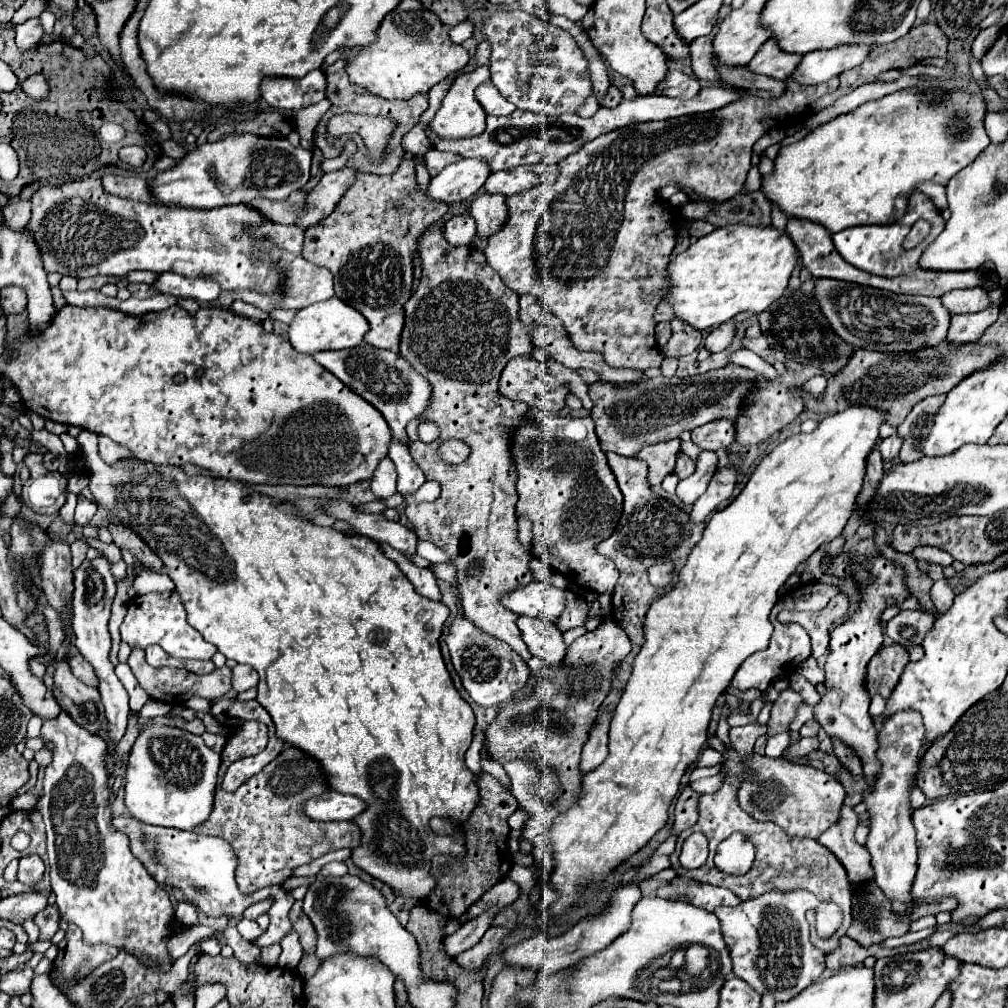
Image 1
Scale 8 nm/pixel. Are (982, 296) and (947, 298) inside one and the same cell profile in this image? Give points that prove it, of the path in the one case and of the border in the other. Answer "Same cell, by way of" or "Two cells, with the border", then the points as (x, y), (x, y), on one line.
Same cell, by way of (964, 298)

